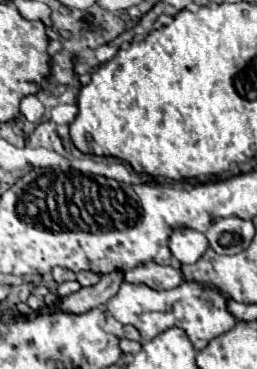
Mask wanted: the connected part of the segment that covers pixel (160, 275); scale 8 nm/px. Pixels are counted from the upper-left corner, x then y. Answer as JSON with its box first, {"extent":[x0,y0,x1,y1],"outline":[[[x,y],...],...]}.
{"extent":[124,263,184,289],"outline":[[[142,263],[124,273],[124,281],[128,283],[146,283],[152,289],[172,289],[184,281],[182,269],[174,265],[158,265],[158,263]]]}

